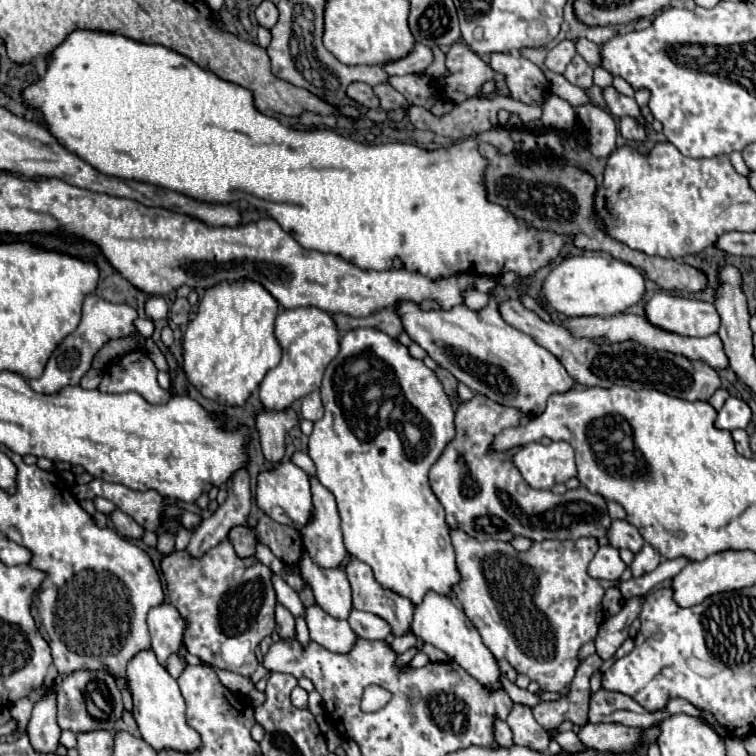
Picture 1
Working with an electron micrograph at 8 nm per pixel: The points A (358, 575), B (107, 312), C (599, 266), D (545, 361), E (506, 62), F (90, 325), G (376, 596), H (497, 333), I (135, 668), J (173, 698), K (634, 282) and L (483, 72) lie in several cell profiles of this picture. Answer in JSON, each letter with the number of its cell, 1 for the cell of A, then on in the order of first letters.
{"A":1,"B":2,"C":3,"D":4,"E":5,"F":2,"G":1,"H":4,"I":6,"J":6,"K":3,"L":7}

